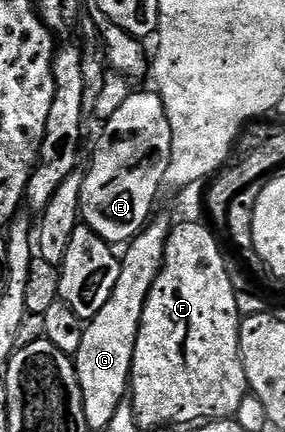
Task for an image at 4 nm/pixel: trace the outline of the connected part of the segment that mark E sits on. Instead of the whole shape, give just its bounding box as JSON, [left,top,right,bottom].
[80,90,171,246]

